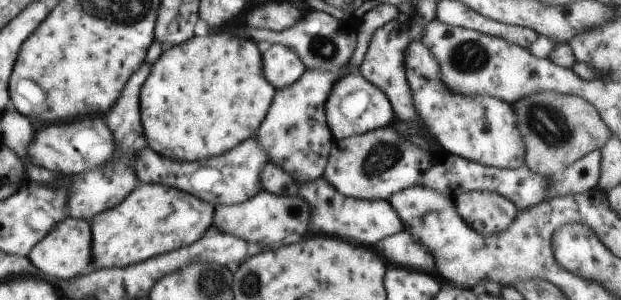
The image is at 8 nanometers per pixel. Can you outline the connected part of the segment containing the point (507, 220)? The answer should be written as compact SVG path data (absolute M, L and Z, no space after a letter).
M484 190L461 193L453 201L461 219L483 237L506 231L518 211L511 199Z

